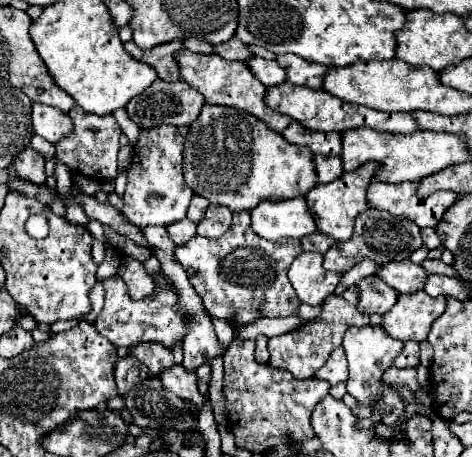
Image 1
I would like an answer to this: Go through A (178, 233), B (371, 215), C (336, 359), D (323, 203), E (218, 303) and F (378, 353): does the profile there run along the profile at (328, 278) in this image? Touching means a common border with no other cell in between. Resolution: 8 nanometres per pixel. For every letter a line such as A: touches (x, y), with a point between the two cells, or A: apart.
A: apart
B: touches (328, 269)
C: apart
D: apart
E: touches (290, 281)
F: apart

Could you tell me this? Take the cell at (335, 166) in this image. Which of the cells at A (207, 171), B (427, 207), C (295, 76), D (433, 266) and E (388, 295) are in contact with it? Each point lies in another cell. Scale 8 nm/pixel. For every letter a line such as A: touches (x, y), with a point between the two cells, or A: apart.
A: touches (314, 168)
B: apart
C: apart
D: apart
E: apart

